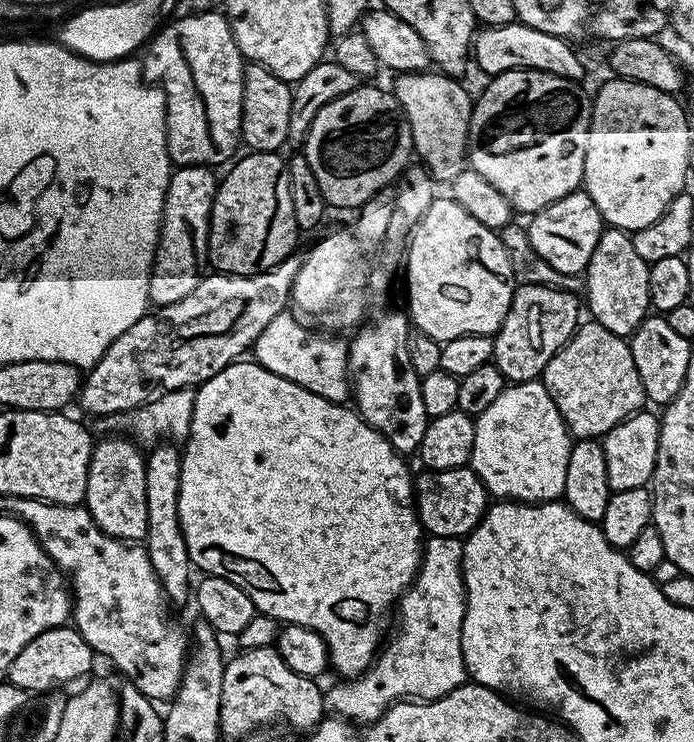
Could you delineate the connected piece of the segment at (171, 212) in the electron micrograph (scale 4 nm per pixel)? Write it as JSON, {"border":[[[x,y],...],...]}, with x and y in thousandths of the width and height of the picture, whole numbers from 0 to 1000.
{"border":[[[268,221],[252,230],[242,243],[242,253],[239,248],[233,259],[236,288],[231,294],[231,321],[213,375],[213,403],[225,412],[262,407],[280,391],[290,371],[288,354],[295,354],[300,342],[300,290],[314,252],[314,237],[301,222]]]}

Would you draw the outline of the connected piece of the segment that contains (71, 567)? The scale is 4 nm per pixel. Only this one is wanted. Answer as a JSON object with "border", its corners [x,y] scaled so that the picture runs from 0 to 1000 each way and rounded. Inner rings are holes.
{"border":[[[7,668],[3,678],[6,678],[4,689],[7,691],[24,695],[27,701],[36,701],[46,712],[48,720],[58,728],[58,733],[63,737],[66,747],[72,749],[75,756],[92,772],[104,799],[104,827],[102,834],[107,837],[110,850],[118,854],[118,860],[134,876],[134,880],[150,884],[157,884],[161,888],[161,895],[170,904],[179,906],[177,915],[183,920],[199,925],[199,930],[205,930],[205,935],[210,935],[213,942],[220,946],[246,945],[248,939],[254,937],[255,927],[259,926],[259,915],[265,907],[265,898],[268,885],[274,872],[272,858],[259,848],[259,841],[254,836],[246,836],[245,832],[236,830],[236,814],[239,815],[239,805],[236,792],[229,784],[228,774],[223,772],[222,763],[218,761],[218,752],[213,751],[212,737],[203,736],[200,732],[184,732],[176,728],[167,728],[159,720],[153,720],[141,709],[141,704],[135,704],[133,694],[127,691],[125,683],[114,679],[72,679],[68,674],[50,674],[42,668]]]}

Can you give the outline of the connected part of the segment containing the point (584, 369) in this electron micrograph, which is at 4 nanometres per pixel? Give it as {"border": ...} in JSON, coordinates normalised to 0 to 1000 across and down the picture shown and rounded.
{"border":[[[857,434],[837,435],[816,466],[810,466],[810,472],[793,482],[782,499],[781,513],[793,536],[798,539],[798,547],[808,555],[820,582],[830,590],[869,590],[885,574],[924,554],[931,544],[925,509],[919,509],[919,493],[914,493],[909,462]]]}

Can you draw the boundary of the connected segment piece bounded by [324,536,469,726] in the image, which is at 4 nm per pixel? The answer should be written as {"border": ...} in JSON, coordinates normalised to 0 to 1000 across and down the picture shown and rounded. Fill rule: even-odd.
{"border":[[[617,722],[605,767],[573,810],[573,826],[582,834],[576,853],[546,875],[536,899],[520,911],[491,915],[491,922],[467,933],[468,961],[529,978],[568,947],[589,941],[630,943],[666,926],[676,915],[666,881],[670,822],[669,728],[661,722]]]}

